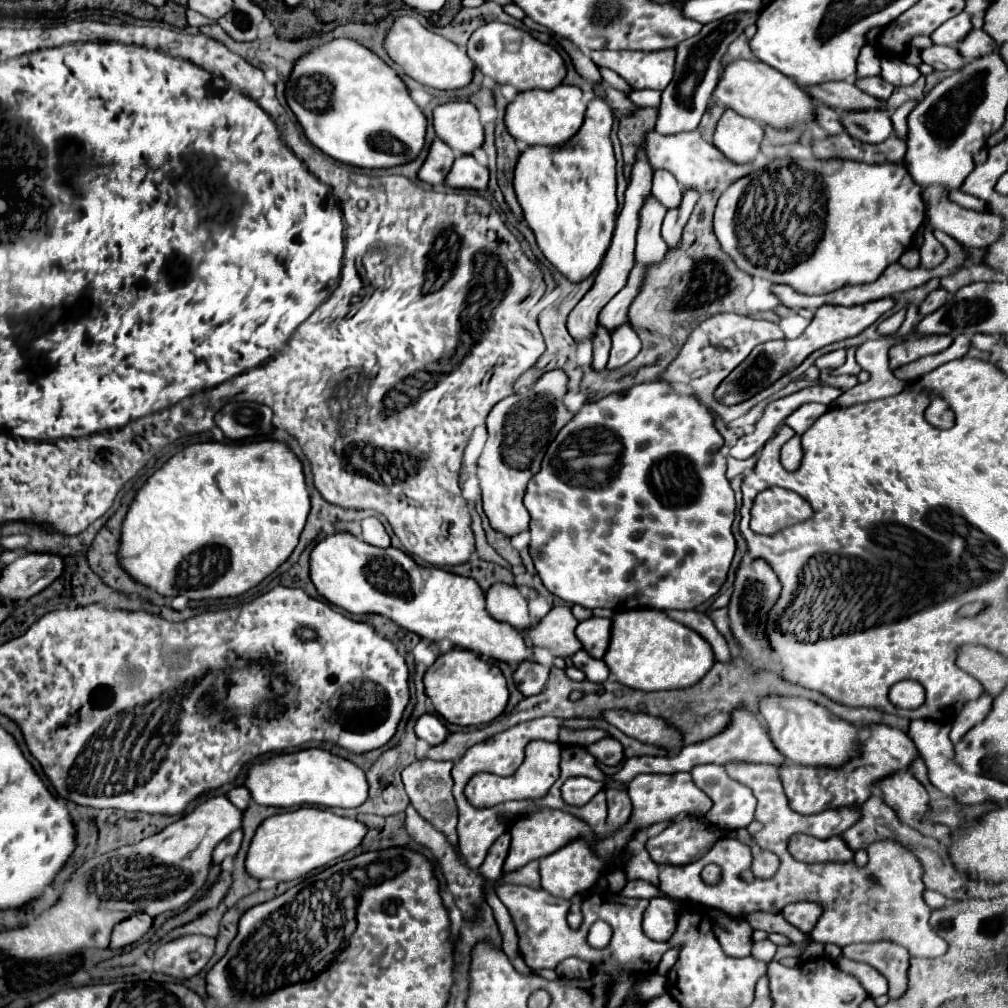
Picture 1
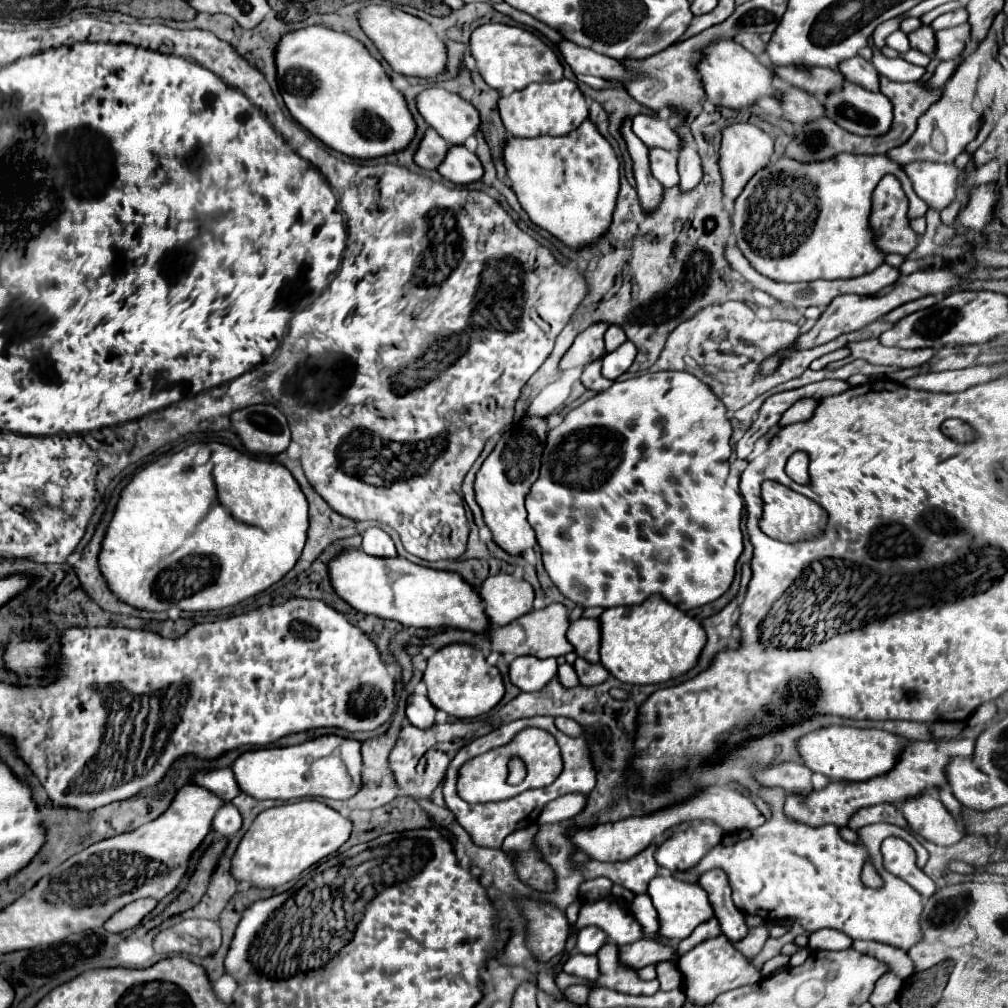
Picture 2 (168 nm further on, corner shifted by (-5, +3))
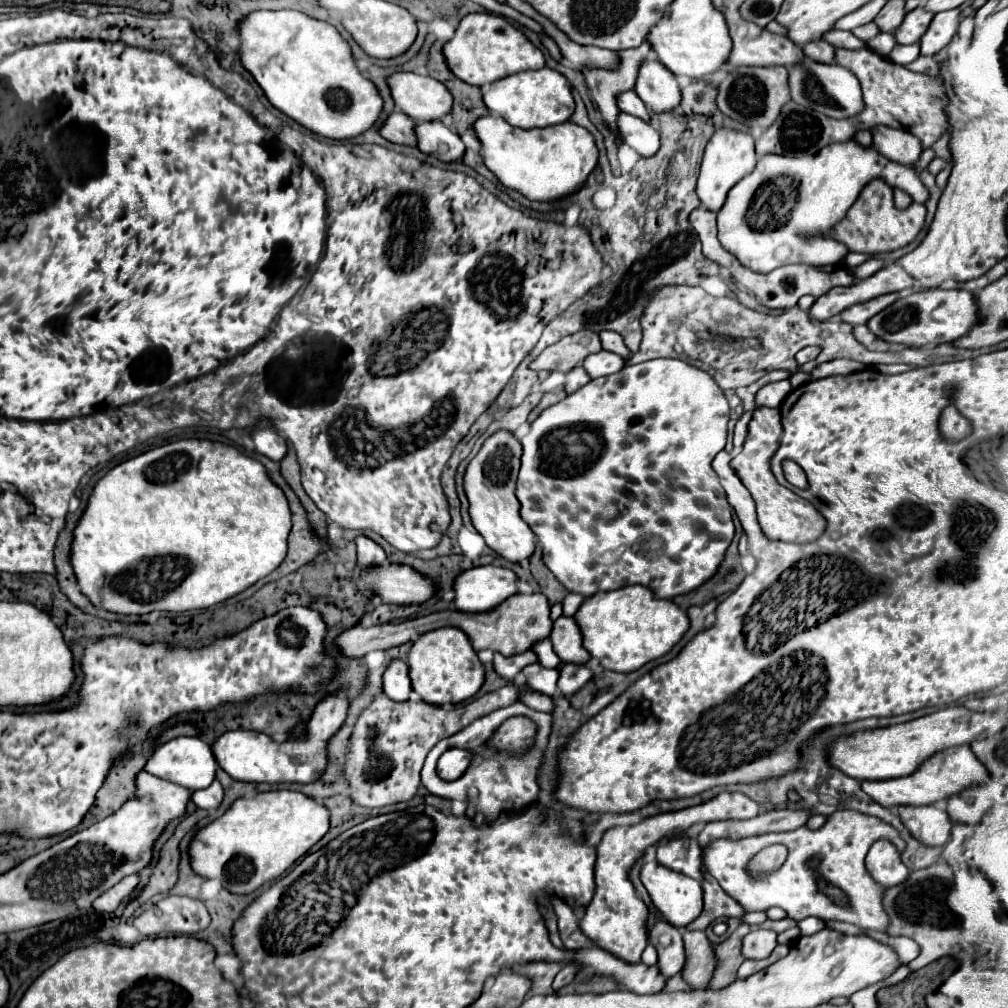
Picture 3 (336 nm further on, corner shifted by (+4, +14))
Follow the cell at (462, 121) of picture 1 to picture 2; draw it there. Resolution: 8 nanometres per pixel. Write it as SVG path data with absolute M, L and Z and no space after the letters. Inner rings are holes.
M431 87L419 93L415 105L427 125L433 127L449 145L461 145L479 129L477 109L457 93L449 93L441 87Z

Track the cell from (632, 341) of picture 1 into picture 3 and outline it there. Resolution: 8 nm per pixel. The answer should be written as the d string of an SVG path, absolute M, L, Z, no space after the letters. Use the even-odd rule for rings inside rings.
M600 350L596 354L590 354L584 364L582 364L588 374L592 378L600 378L600 376L608 376L608 374L614 374L618 372L622 366L624 366L624 358L620 358L618 354L612 354L612 352L606 352L606 350Z

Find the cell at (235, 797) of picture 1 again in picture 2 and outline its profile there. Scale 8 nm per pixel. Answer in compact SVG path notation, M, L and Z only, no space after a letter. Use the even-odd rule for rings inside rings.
M229 767L223 769L199 769L193 771L189 777L189 783L199 785L203 789L209 789L211 793L215 793L217 797L221 797L223 801L231 801L233 797L239 795L233 771Z

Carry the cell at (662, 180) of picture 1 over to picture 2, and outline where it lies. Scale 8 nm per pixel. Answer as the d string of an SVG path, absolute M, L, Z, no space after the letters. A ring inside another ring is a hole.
M649 149L649 161L651 161L651 173L663 187L673 187L679 183L677 157L671 151Z

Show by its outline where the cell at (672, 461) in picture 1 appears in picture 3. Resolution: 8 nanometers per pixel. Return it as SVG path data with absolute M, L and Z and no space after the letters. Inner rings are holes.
M648 360L640 362L634 366L624 366L612 376L602 376L594 378L580 390L568 394L564 400L558 404L546 408L534 422L530 432L520 440L524 446L522 454L522 466L520 466L520 476L518 476L518 500L520 500L520 516L522 520L530 526L530 530L538 536L538 542L542 546L542 560L546 568L556 576L560 584L566 586L566 590L582 594L584 598L590 598L592 594L598 592L608 592L616 588L624 588L628 584L644 584L654 590L658 598L674 598L680 594L688 594L708 582L718 566L724 560L724 554L734 538L734 524L732 524L732 506L728 506L728 496L724 494L720 480L716 478L716 472L712 470L712 458L726 446L726 424L728 424L728 400L720 386L700 368L690 366L682 360ZM568 426L590 426L592 430L600 430L600 442L602 442L602 452L598 460L586 462L584 470L576 470L576 464L566 464L566 460L556 460L554 454L544 454L542 452L542 442L546 436L550 436L558 428L568 428Z

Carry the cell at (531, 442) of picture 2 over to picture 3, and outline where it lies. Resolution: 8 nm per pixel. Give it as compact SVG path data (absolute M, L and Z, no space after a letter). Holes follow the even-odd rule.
M498 430L482 444L480 452L470 460L464 474L464 490L470 502L470 518L474 528L484 536L486 544L510 562L530 558L536 534L520 518L520 502L516 498L516 478L520 470L522 444L510 430Z

